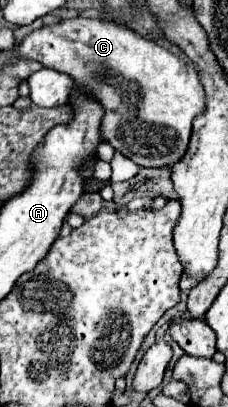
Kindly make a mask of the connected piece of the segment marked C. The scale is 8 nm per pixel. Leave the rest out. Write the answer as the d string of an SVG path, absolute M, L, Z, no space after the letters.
M68 18L50 26L34 30L20 42L20 56L34 58L46 68L64 72L76 80L76 86L84 94L92 94L100 106L106 110L102 116L102 140L122 152L126 158L134 160L144 168L172 166L178 162L188 146L190 128L194 116L204 110L204 90L196 68L166 48L154 44L152 40L140 36L124 24L116 24L104 18Z

